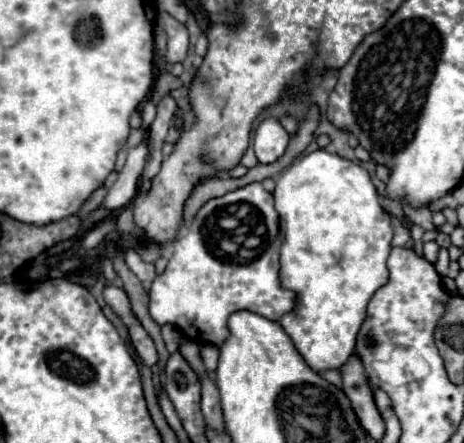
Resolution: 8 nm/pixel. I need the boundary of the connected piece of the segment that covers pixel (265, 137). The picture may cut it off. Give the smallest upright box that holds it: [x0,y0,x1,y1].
[253,117,289,163]

